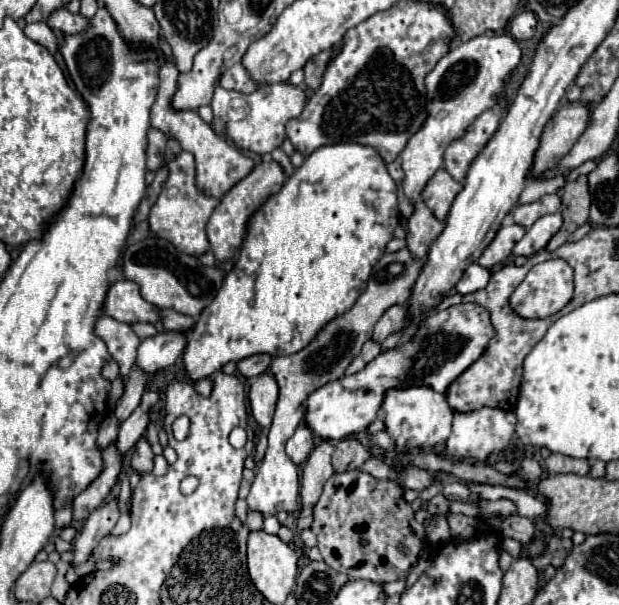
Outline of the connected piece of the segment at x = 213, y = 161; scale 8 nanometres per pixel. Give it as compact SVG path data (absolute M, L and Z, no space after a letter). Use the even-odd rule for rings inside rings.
M163 55L163 65L159 67L159 91L157 91L157 99L151 107L151 125L155 129L161 129L163 133L167 133L169 137L177 139L183 151L189 151L195 157L195 167L197 167L197 175L195 175L195 185L201 193L211 195L221 199L237 181L241 181L243 177L247 177L253 169L253 159L245 157L237 147L229 145L223 137L215 135L213 129L209 127L209 123L205 123L193 109L187 111L177 111L171 107L171 99L173 93L177 91L177 77L179 71L175 67L175 61Z

